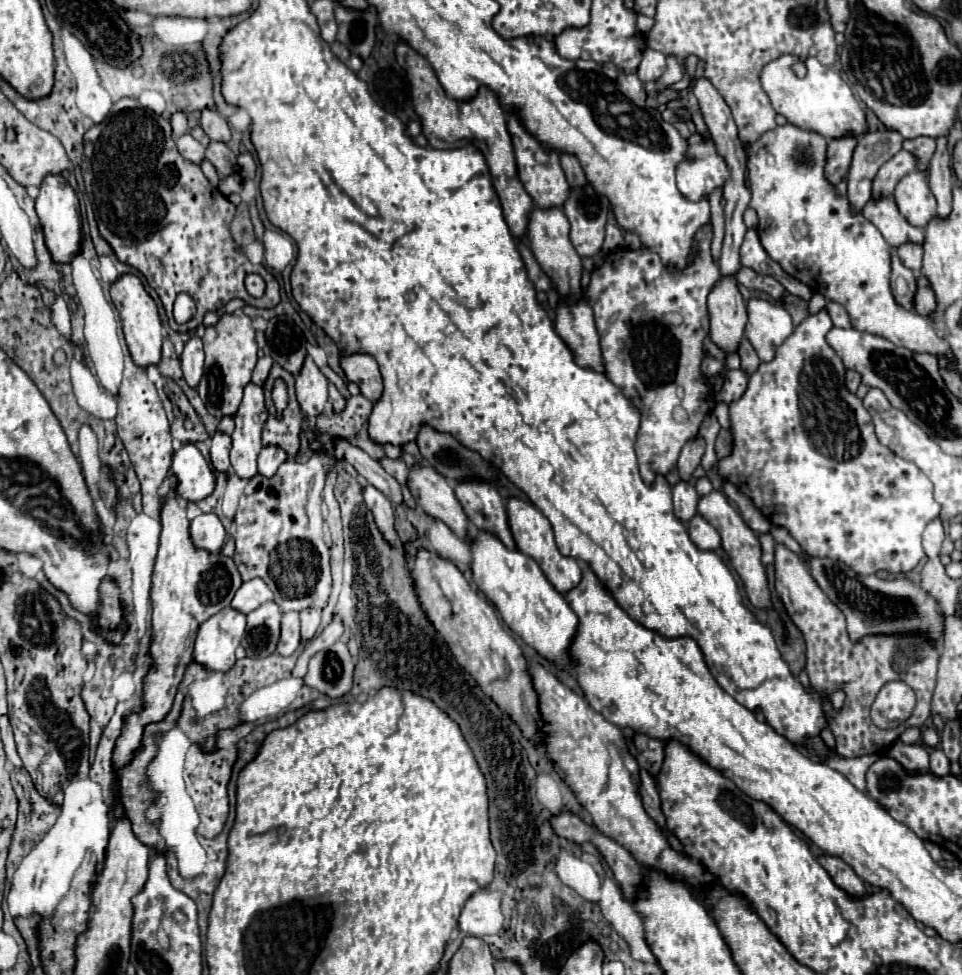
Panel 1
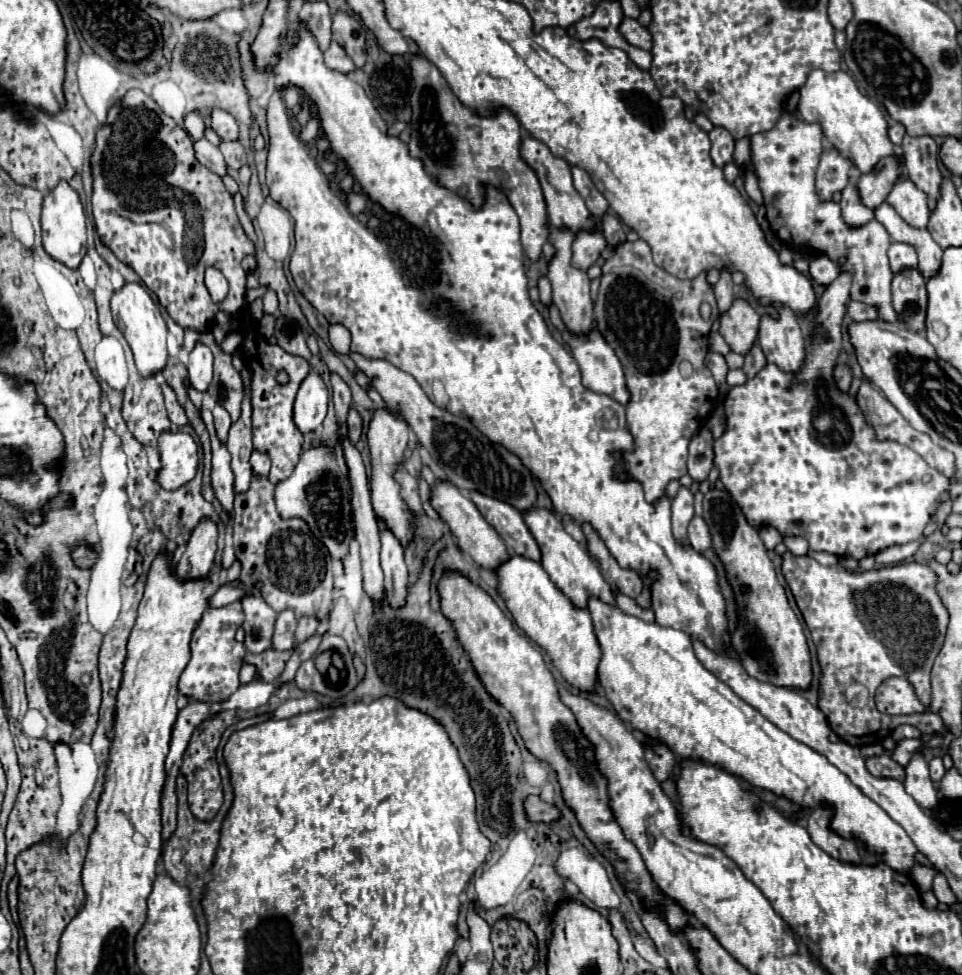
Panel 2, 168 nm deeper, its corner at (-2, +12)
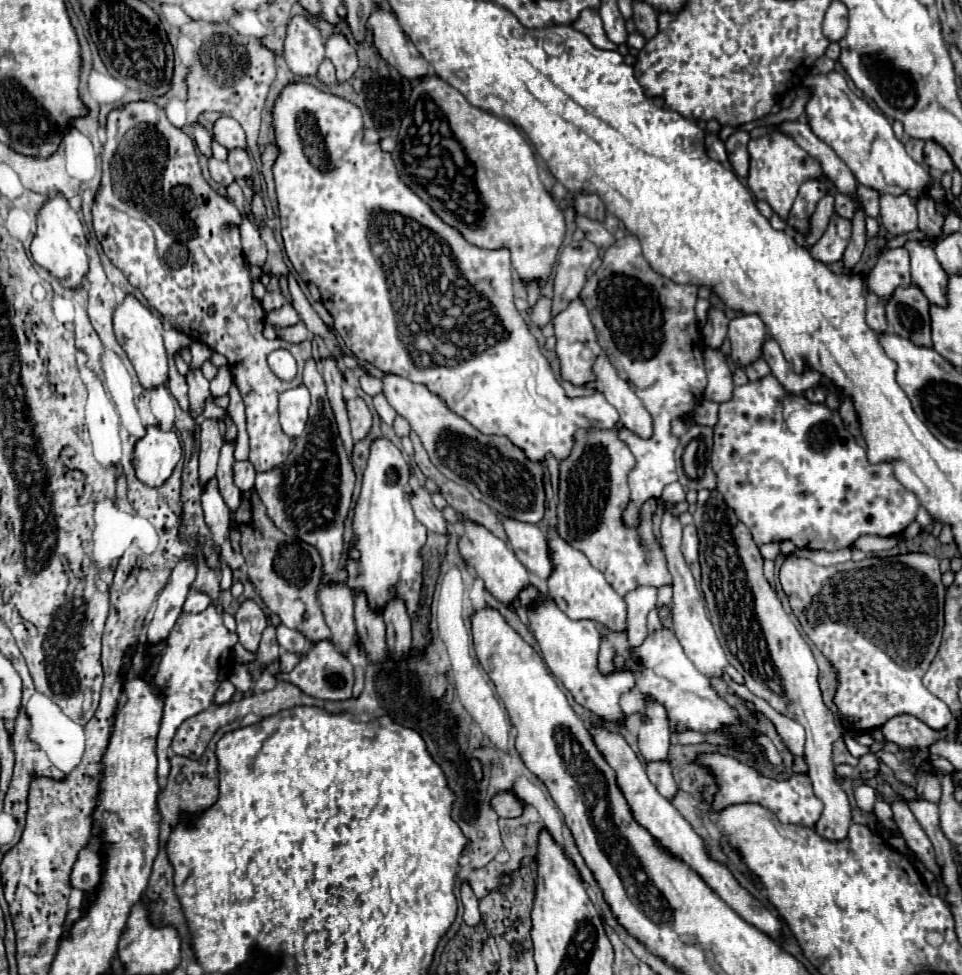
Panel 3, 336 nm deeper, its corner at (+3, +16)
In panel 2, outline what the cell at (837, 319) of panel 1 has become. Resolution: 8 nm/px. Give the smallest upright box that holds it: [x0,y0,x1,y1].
[846,300,878,322]

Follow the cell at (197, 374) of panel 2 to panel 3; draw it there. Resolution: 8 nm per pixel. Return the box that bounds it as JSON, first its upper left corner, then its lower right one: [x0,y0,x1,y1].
[187,368,211,418]

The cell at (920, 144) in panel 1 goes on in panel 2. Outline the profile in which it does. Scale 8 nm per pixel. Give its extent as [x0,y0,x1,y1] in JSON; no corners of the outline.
[902,136,942,210]

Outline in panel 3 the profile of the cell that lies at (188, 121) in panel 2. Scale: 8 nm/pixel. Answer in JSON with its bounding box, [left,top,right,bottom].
[193,122,213,156]

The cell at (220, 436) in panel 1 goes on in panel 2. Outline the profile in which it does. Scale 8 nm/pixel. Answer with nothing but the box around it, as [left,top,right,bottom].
[202,410,234,514]

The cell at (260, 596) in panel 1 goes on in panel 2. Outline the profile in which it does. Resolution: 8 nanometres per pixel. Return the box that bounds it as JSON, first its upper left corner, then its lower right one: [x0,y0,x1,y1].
[208,586,246,608]

